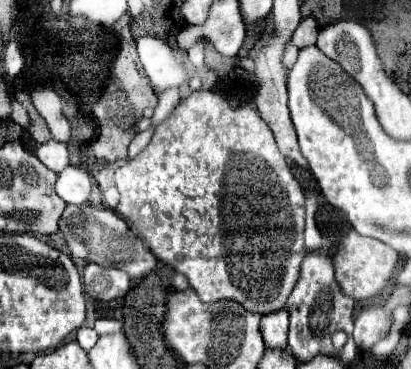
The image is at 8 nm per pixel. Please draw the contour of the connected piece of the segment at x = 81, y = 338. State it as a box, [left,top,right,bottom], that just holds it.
[77,329,99,351]

